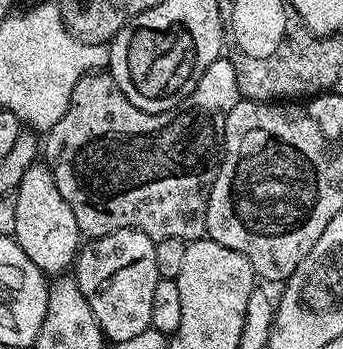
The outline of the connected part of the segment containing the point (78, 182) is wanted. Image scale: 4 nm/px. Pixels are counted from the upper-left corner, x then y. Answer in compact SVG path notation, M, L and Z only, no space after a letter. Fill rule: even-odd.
M226 58L215 60L207 67L205 74L197 82L197 86L184 98L178 108L172 108L170 112L146 112L137 110L125 94L117 86L117 82L111 77L110 71L100 70L89 72L73 86L73 94L65 114L61 114L61 122L53 126L45 133L45 139L41 144L41 152L45 157L45 163L53 174L53 182L57 182L57 190L65 202L69 202L69 210L73 210L73 218L77 218L77 226L84 237L94 238L104 236L110 232L116 232L122 228L132 228L138 232L144 232L150 240L156 241L161 238L181 238L188 242L204 239L207 231L207 203L213 182L219 173L219 161L223 158L223 135L225 134L225 122L229 110L240 99L239 87L237 86L237 73L233 71L233 62Z

